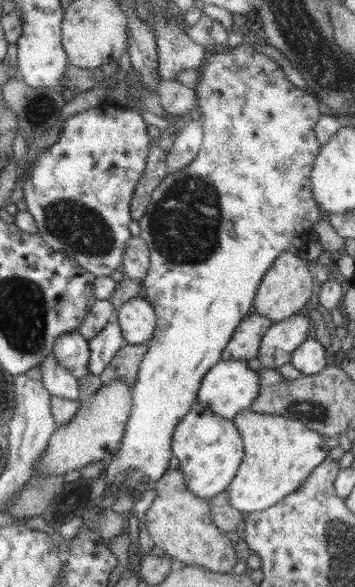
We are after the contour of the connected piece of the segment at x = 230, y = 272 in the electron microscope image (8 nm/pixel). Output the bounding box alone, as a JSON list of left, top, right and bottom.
[103,42,324,485]

